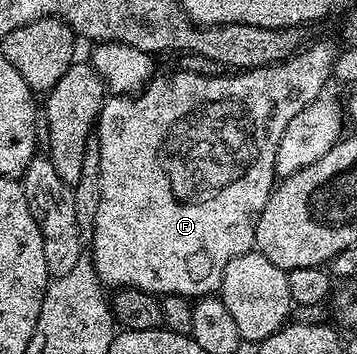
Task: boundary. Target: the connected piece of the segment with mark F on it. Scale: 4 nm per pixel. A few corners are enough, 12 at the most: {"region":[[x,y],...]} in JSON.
{"region":[[338,48],[101,104],[102,286],[212,296]]}

